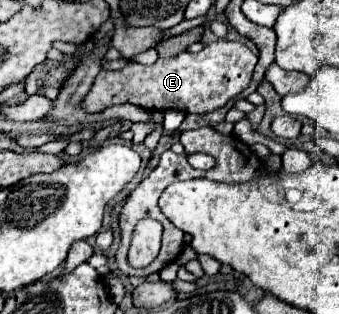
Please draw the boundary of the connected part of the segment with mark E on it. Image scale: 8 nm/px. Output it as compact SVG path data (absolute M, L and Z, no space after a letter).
M216 40L198 54L182 52L174 58L158 58L152 66L128 62L116 72L102 70L82 100L82 108L92 114L128 102L150 112L180 110L184 114L208 114L248 88L256 62L258 58L248 46L230 40Z

